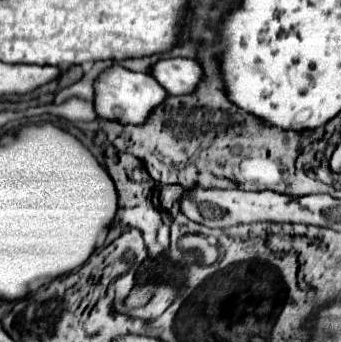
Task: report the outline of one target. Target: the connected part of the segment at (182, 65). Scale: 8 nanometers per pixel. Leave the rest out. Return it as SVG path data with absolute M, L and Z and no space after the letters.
M167 58L155 64L153 76L171 96L193 94L201 84L205 72L197 60L189 58Z

